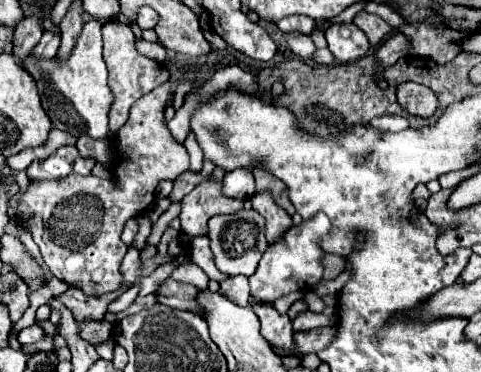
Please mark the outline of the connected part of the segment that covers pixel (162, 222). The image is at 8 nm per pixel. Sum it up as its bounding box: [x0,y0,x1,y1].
[147,203,179,246]

